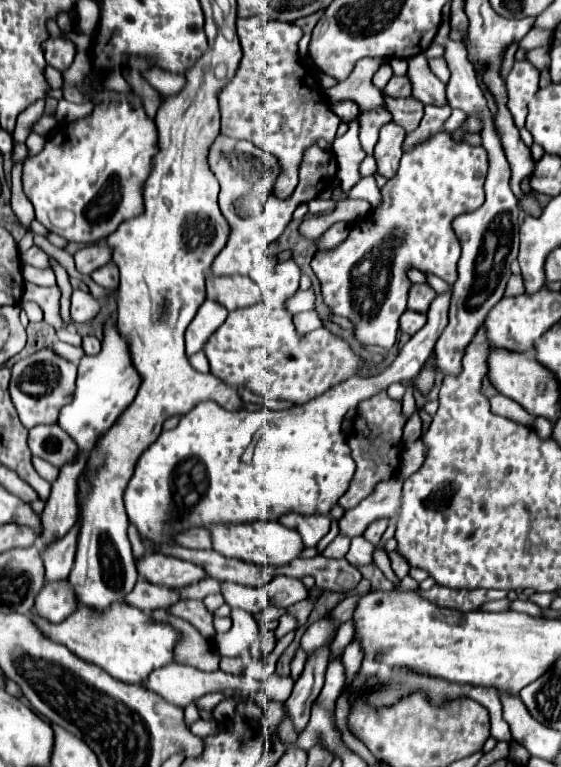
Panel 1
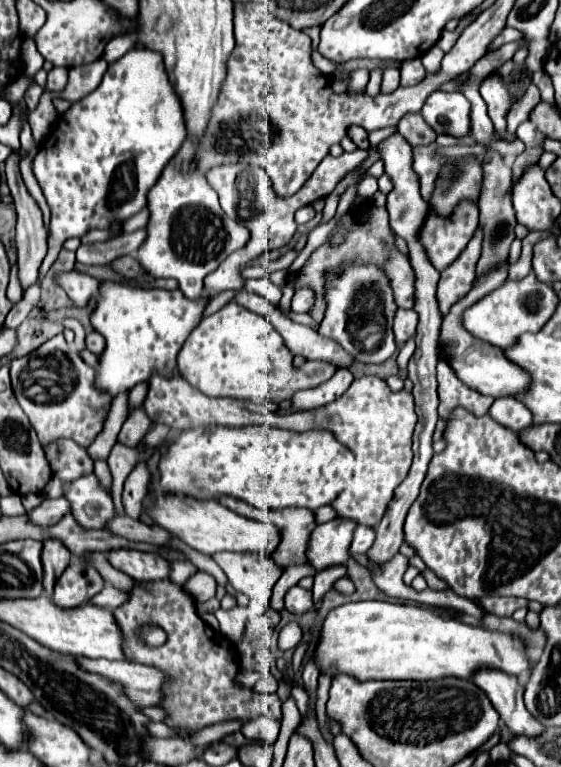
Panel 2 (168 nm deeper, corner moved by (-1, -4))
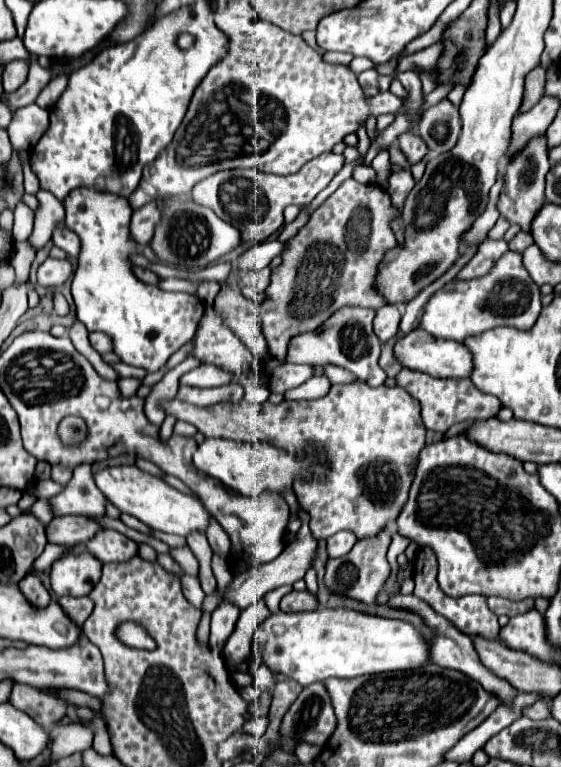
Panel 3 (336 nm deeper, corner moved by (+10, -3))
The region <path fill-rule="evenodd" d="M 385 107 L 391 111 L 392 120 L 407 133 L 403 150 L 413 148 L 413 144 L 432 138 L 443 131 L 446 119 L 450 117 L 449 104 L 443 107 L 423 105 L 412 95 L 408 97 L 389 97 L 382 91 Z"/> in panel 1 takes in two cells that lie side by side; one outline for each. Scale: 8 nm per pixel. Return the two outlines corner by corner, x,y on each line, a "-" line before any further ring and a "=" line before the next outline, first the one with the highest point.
382,91
385,107
391,111
392,120
404,129
407,134
415,131
420,125
425,112
425,105
415,100
412,95
408,97
389,97
=
449,104
443,107
435,107
434,105
425,106
424,116
418,128
410,134
407,134
403,150
413,148
413,144
432,138
436,133
443,131
443,125
446,119
450,117
451,108

